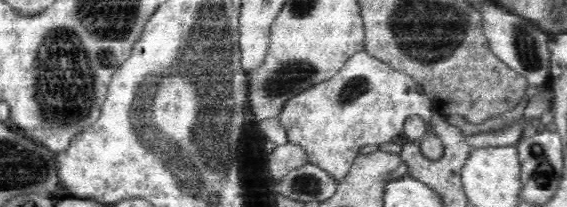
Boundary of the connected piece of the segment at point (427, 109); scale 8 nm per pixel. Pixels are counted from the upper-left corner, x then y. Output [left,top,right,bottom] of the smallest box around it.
[278,52,443,182]

